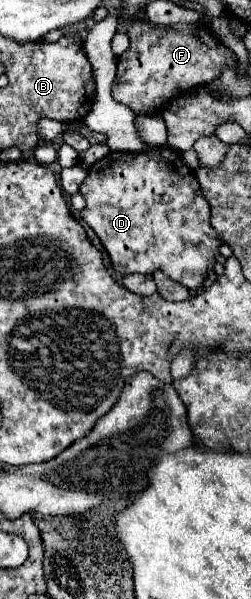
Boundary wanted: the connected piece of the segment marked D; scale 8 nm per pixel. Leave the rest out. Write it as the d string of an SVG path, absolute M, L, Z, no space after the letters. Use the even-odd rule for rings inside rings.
M170 147L150 149L148 153L134 153L134 155L112 155L106 159L96 161L84 183L80 185L80 193L86 199L86 207L80 211L82 219L94 229L100 237L104 249L110 255L114 269L122 275L128 273L154 273L156 269L164 269L164 273L180 281L188 289L200 289L206 275L212 273L216 265L216 257L220 255L220 239L210 225L210 209L208 201L204 199L198 179L194 171L184 163L182 155Z

